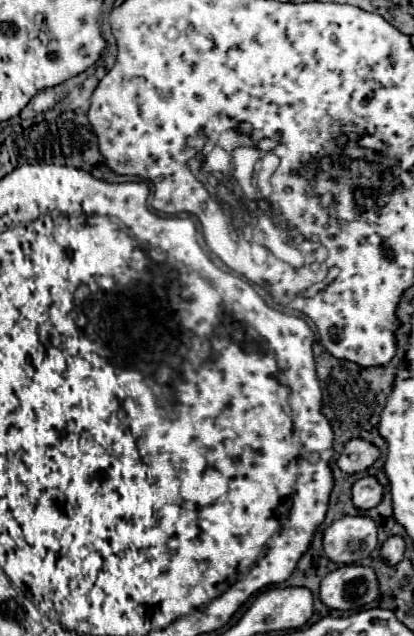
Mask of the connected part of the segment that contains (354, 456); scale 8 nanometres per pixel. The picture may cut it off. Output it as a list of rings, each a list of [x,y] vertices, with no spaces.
[[[353,439],[345,445],[337,465],[341,467],[341,471],[345,473],[359,473],[365,471],[367,467],[371,467],[377,459],[379,459],[381,451],[377,445],[369,443],[369,441],[361,441],[361,439]]]

